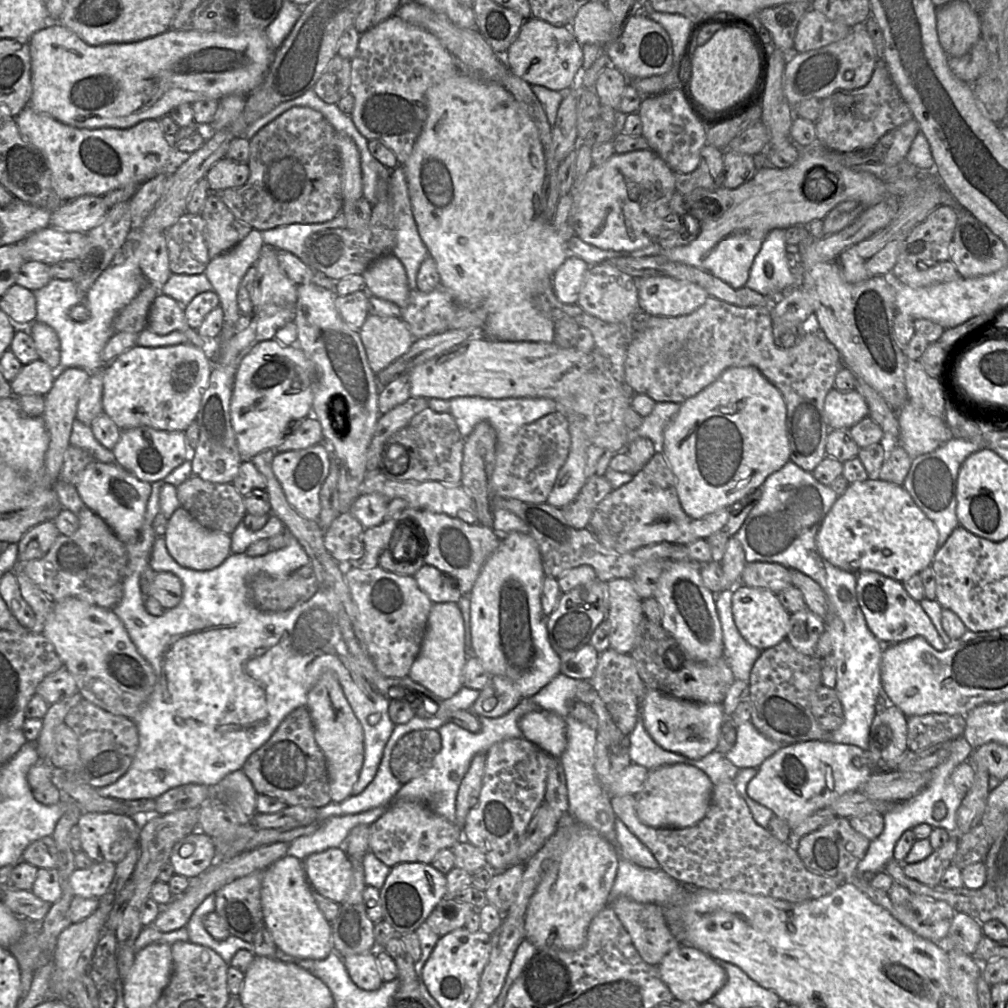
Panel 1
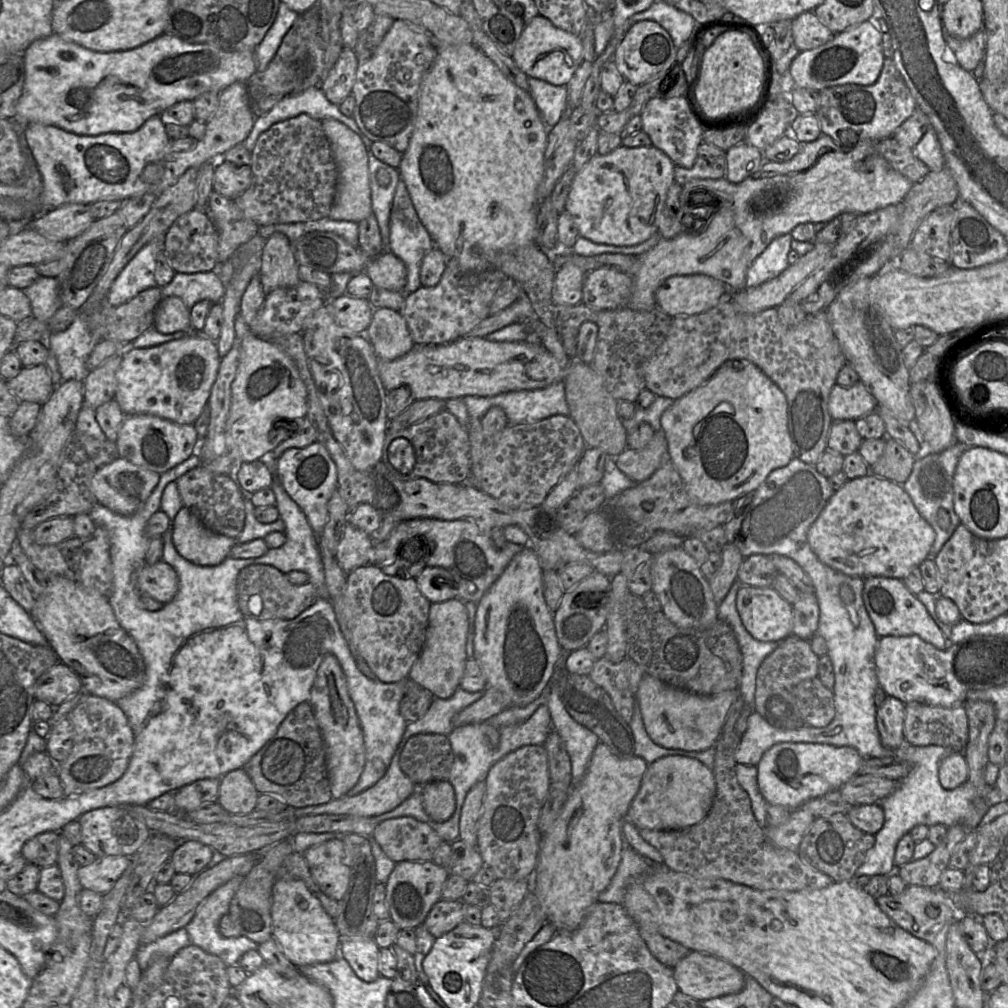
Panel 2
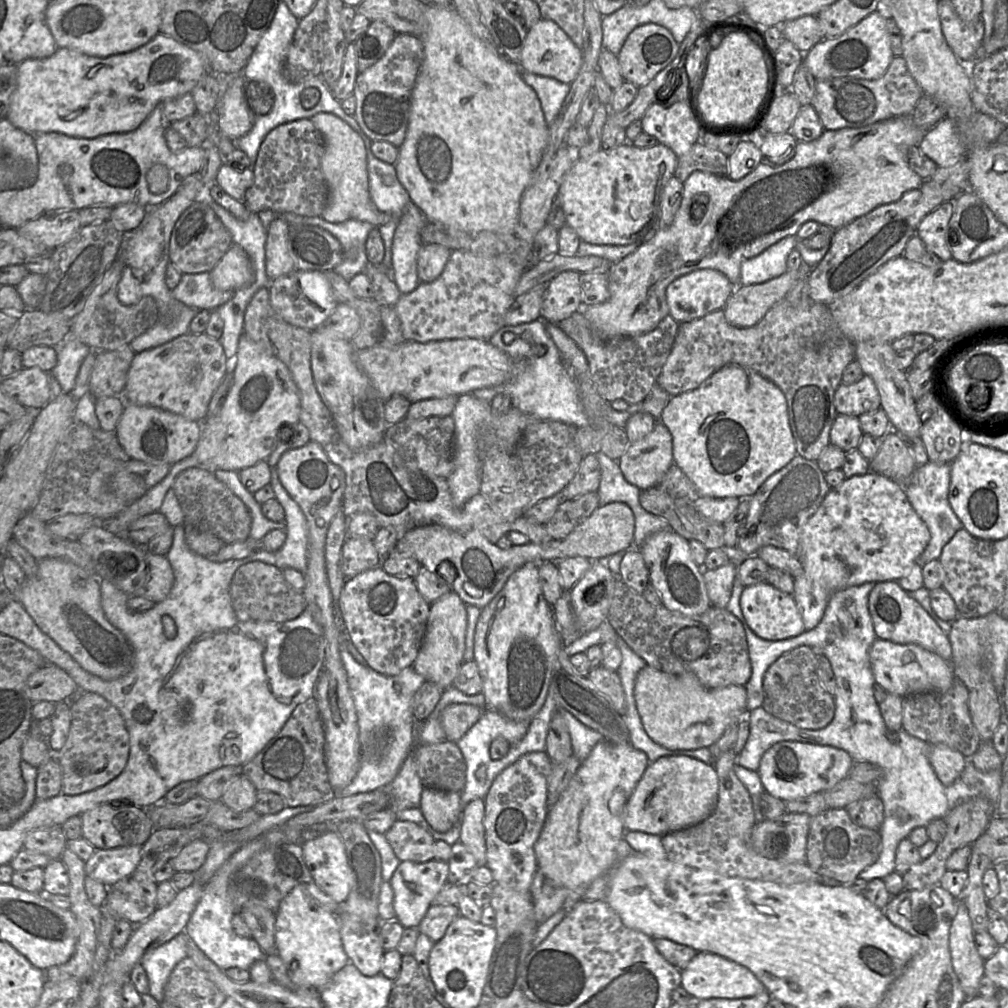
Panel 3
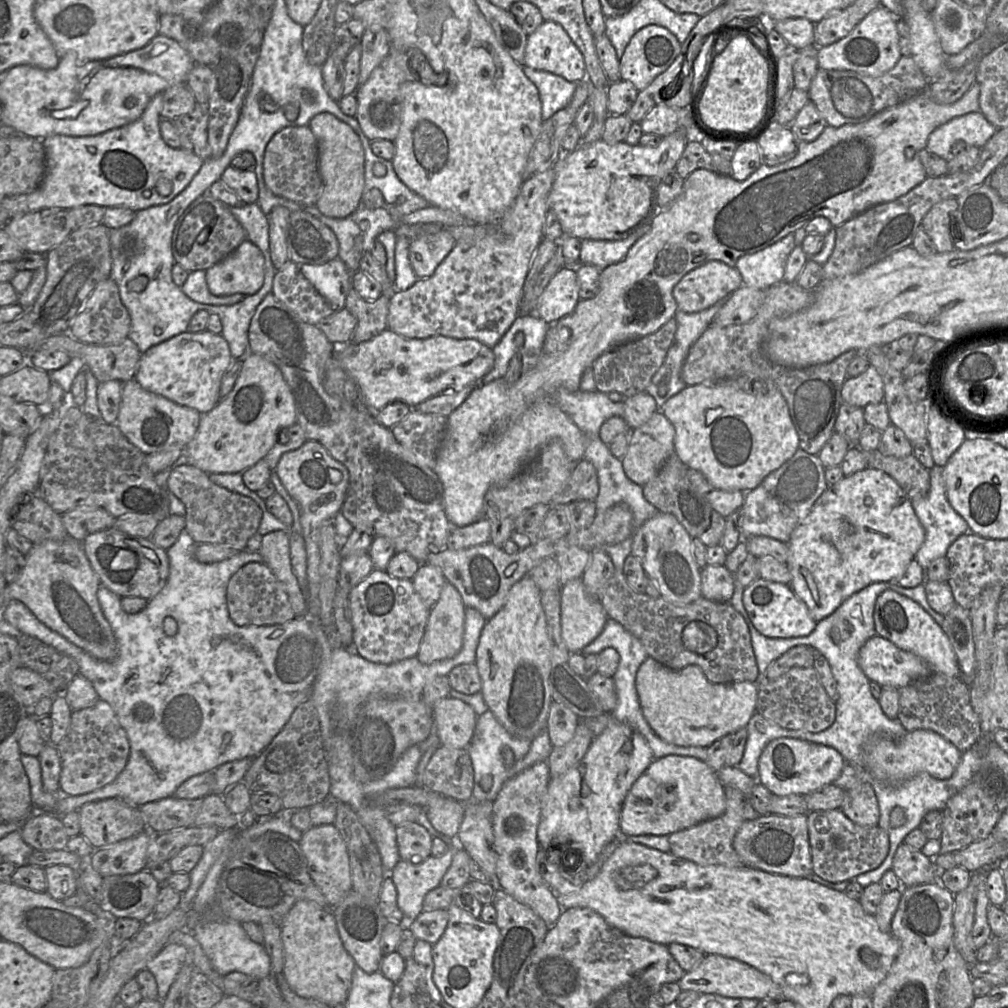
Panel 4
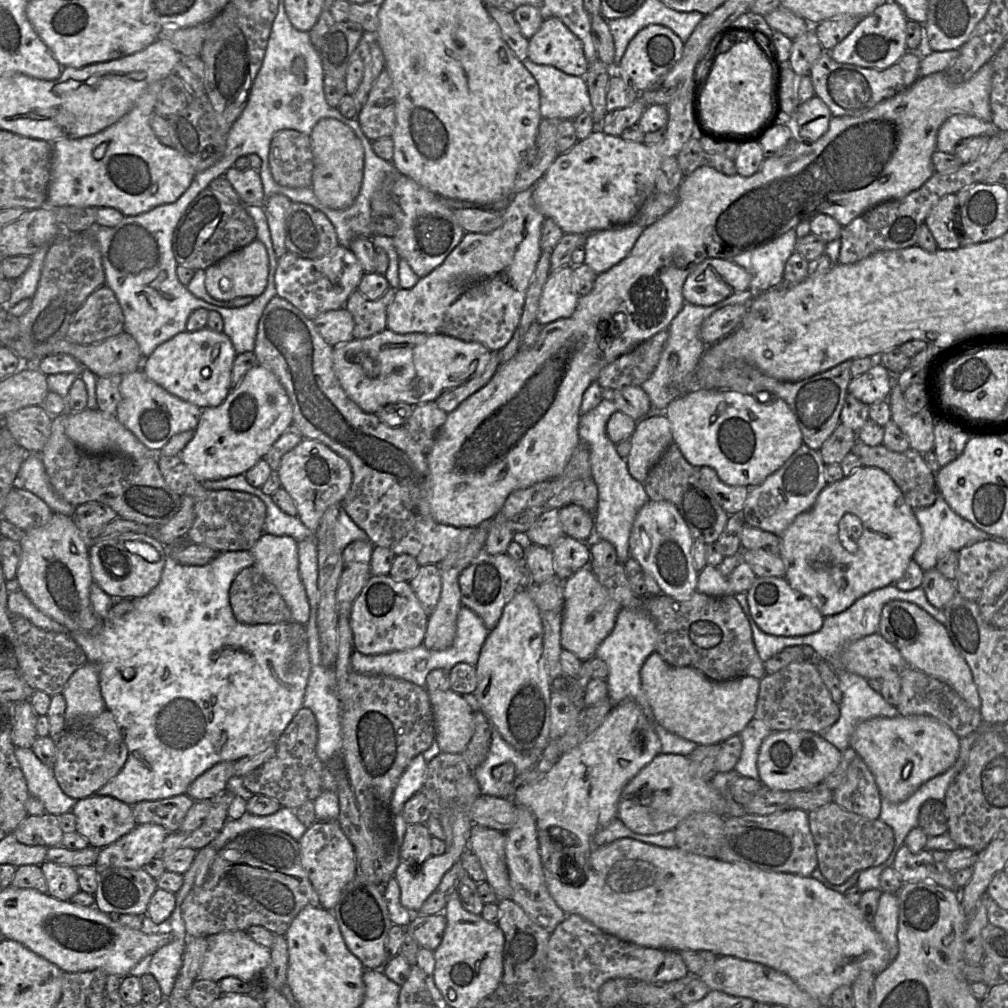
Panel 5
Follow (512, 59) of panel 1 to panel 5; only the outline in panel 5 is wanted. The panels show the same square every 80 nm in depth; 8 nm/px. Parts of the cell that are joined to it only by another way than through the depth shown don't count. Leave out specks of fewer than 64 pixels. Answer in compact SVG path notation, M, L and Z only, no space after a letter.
M557 18L543 20L538 31L529 39L527 59L576 77L585 77L589 67L581 41Z

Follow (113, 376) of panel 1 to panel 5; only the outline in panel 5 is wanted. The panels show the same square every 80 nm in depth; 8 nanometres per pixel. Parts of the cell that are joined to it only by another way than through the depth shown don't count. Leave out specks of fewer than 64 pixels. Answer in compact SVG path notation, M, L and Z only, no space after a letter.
M205 327L193 332L186 330L162 343L150 356L144 358L141 369L153 382L169 393L203 410L219 406L231 392L231 372L237 355L232 341L223 331L216 332Z

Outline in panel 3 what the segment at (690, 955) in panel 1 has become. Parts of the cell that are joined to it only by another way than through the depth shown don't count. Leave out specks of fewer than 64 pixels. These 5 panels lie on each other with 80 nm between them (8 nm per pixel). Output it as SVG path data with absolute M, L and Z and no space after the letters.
M697 953L681 971L681 986L698 1000L738 999L755 996L765 991L761 981L746 967L712 953Z

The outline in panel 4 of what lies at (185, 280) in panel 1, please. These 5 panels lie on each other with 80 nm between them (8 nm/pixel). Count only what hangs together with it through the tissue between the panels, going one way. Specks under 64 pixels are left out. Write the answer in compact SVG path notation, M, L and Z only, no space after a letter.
M197 270L189 272L187 280L181 286L182 291L193 301L208 305L233 305L242 301L244 294L216 296L212 294L206 283L206 271Z

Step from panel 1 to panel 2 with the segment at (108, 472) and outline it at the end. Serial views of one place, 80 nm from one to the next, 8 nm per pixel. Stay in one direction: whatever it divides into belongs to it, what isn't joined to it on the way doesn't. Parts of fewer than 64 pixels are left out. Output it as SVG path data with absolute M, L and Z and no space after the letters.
M119 458L100 468L90 481L96 502L120 515L132 515L146 502L160 480L160 474Z

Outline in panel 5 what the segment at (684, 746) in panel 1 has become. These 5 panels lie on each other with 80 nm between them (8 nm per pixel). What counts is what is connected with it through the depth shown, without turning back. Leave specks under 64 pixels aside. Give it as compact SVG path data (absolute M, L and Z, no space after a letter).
M653 652L640 670L640 680L658 724L667 731L698 745L720 744L733 735L739 735L756 712L760 680L751 676L713 681L697 669L671 666L658 653Z

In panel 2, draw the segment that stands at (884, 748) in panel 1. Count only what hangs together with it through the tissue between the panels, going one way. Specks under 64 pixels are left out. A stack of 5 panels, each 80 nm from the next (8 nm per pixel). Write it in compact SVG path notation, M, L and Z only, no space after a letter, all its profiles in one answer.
M887 696L876 712L876 726L884 747L894 751L905 742L904 719L905 704L892 696Z

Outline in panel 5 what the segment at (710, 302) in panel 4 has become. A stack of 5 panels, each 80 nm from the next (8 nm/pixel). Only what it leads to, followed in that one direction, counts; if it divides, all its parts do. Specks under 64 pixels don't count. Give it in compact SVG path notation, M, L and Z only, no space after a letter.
M709 258L700 263L683 285L686 303L711 306L749 289L750 272L734 261Z

